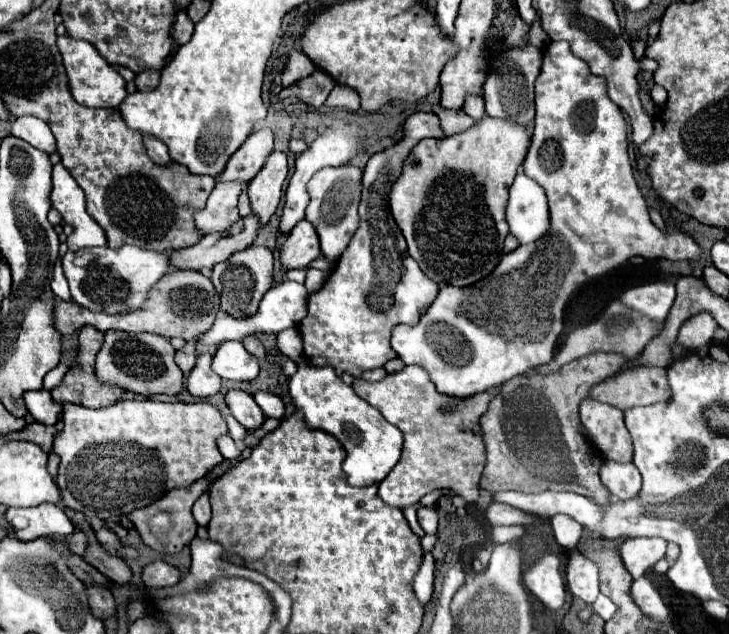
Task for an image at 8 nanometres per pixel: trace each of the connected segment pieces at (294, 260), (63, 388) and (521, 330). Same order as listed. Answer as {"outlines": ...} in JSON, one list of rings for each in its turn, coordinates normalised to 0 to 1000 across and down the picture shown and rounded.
{"outlines":[[[[414,345],[395,371],[387,390],[387,427],[417,424],[442,402],[436,368],[428,352]]],[[[115,516],[110,522],[110,544],[107,544],[107,557],[104,566],[99,573],[99,579],[93,582],[93,588],[88,591],[88,601],[71,614],[71,629],[80,636],[104,636],[104,639],[115,639],[115,642],[148,642],[156,639],[167,629],[176,629],[178,620],[162,607],[151,607],[151,604],[140,604],[132,588],[129,588],[129,573],[132,573],[132,560],[140,547],[143,538],[143,525],[132,522],[129,516]]],[[[760,65],[754,68],[749,77],[746,77],[746,99],[743,99],[743,112],[738,118],[734,132],[734,194],[730,211],[730,229],[724,235],[724,244],[719,251],[719,273],[733,282],[741,295],[746,295],[749,301],[749,311],[752,311],[752,326],[754,326],[754,364],[746,371],[746,377],[741,374],[738,380],[733,383],[724,383],[724,386],[713,386],[708,390],[705,396],[694,399],[686,412],[686,418],[661,443],[656,443],[653,450],[647,453],[620,453],[620,450],[612,450],[604,456],[601,468],[595,472],[595,478],[584,487],[584,494],[576,500],[576,506],[571,513],[543,513],[538,519],[538,535],[535,535],[535,544],[538,544],[538,554],[543,554],[543,560],[557,573],[557,576],[576,576],[582,579],[587,588],[590,588],[590,598],[593,604],[598,607],[598,614],[604,620],[612,620],[612,623],[626,623],[626,626],[642,626],[642,623],[653,623],[653,620],[661,620],[661,617],[669,617],[675,610],[683,610],[689,604],[694,604],[697,598],[708,595],[708,591],[719,591],[724,588],[730,579],[738,579],[743,573],[752,573],[757,569],[760,563],[760,544],[765,538],[765,528],[771,525],[771,516],[774,516],[774,484],[776,484],[776,475],[782,472],[782,465],[787,462],[790,453],[796,453],[798,446],[815,440],[815,437],[823,437],[829,431],[834,431],[837,424],[853,418],[856,412],[861,412],[864,405],[883,405],[883,409],[903,409],[903,405],[911,405],[911,409],[919,409],[919,412],[936,412],[936,409],[955,409],[960,402],[960,390],[955,386],[955,380],[949,377],[949,371],[933,364],[933,361],[925,361],[919,355],[914,355],[914,361],[903,361],[892,342],[889,342],[889,330],[886,330],[886,317],[872,292],[872,282],[870,282],[870,270],[867,270],[867,260],[864,260],[864,248],[861,248],[861,219],[859,219],[859,191],[853,185],[853,172],[845,169],[845,162],[840,162],[834,156],[834,147],[831,147],[831,131],[829,125],[818,121],[809,115],[807,103],[787,90],[782,84],[782,74],[779,68],[774,65]]]]}

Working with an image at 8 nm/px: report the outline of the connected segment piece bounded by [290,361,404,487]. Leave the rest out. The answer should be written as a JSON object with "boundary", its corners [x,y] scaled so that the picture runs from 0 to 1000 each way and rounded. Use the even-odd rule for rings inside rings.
{"boundary":[[[412,573],[409,585],[398,595],[398,623],[406,645],[417,651],[425,674],[442,677],[458,686],[475,708],[472,746],[480,765],[505,768],[524,759],[546,730],[551,715],[551,680],[532,667],[519,645],[494,629],[480,607],[475,607],[457,579],[433,579],[428,573]]]}

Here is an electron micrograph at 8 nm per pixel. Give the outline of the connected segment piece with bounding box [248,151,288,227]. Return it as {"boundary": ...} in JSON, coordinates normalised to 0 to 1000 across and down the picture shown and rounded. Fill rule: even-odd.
{"boundary":[[[376,238],[362,267],[340,289],[340,311],[346,320],[346,336],[354,342],[357,355],[362,358],[370,342],[379,336],[387,311],[387,292],[395,273],[392,244]]]}

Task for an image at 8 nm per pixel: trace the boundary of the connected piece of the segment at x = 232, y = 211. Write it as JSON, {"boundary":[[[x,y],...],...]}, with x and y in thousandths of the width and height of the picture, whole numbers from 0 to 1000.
{"boundary":[[[296,289],[283,326],[266,336],[266,352],[274,371],[313,364],[324,349],[329,349],[324,320],[335,295],[335,289]]]}

